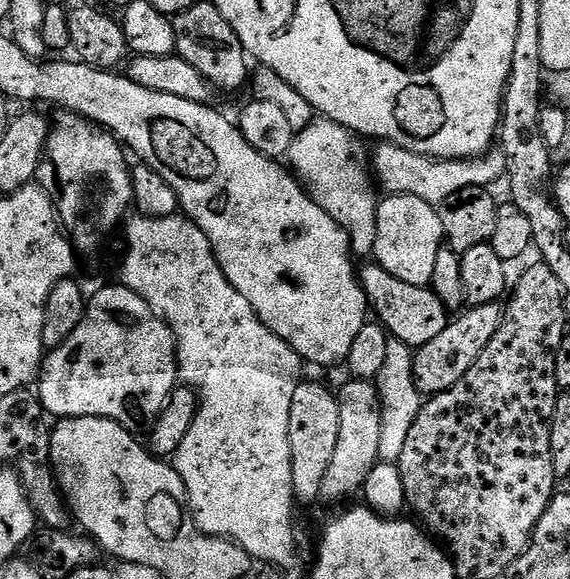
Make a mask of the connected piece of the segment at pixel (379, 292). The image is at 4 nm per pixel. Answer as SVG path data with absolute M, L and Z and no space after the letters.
M370 263L366 270L361 270L360 280L362 289L366 292L366 304L369 312L376 316L377 324L386 330L391 338L400 340L413 351L424 347L424 343L432 343L444 327L448 327L452 320L451 310L440 303L433 288L425 285L404 283L404 279L396 279L384 267L377 263Z

